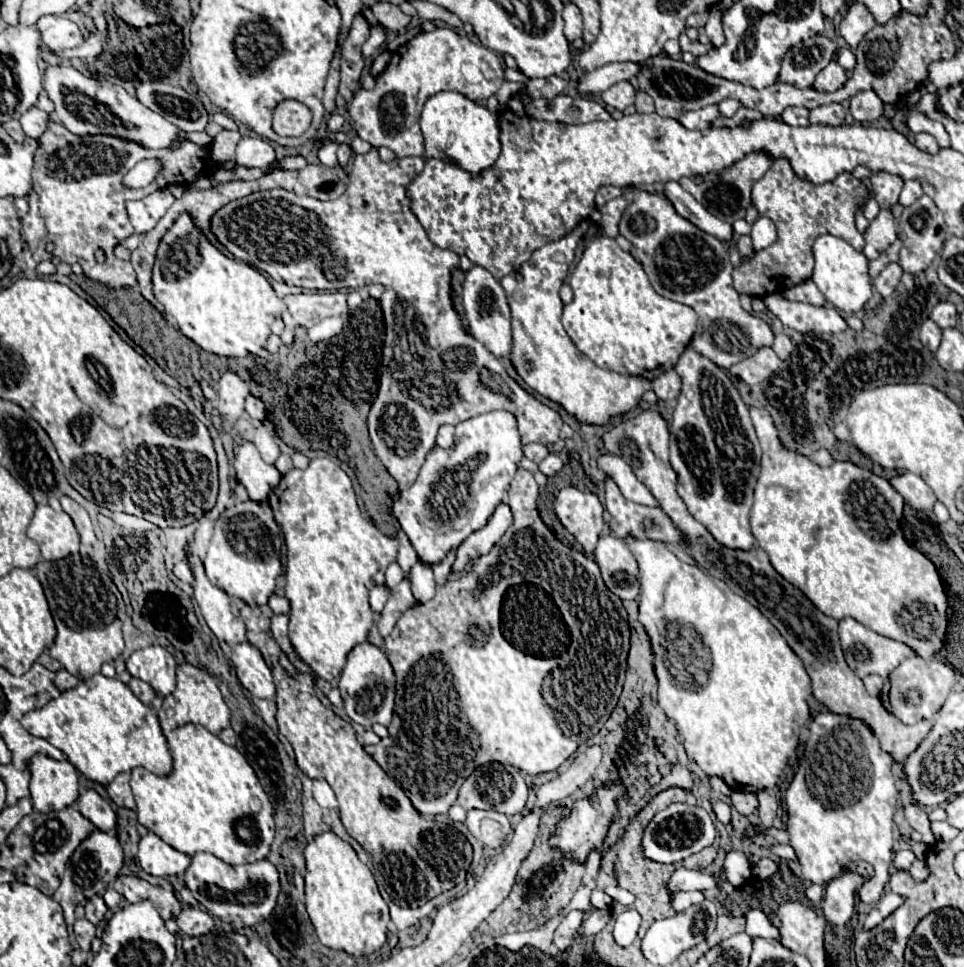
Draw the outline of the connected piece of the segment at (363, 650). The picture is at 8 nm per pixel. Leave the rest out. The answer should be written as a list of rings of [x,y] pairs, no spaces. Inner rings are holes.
[[[371,643],[357,645],[347,659],[347,665],[339,679],[339,691],[345,701],[345,713],[359,725],[371,727],[375,723],[389,725],[395,701],[395,675],[381,649]]]

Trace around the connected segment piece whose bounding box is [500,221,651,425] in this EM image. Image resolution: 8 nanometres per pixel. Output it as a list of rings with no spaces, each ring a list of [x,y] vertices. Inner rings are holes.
[[[581,221],[571,233],[567,233],[559,241],[547,243],[545,247],[533,251],[531,259],[519,267],[519,279],[501,279],[500,283],[503,285],[505,293],[507,293],[507,301],[509,301],[509,307],[511,307],[511,327],[513,327],[511,361],[515,365],[517,373],[523,377],[523,381],[531,389],[535,389],[539,395],[559,403],[567,413],[575,415],[579,421],[593,423],[593,425],[605,425],[609,421],[609,417],[633,409],[639,403],[641,395],[647,389],[651,389],[651,381],[643,379],[643,377],[621,375],[617,371],[609,371],[609,369],[597,367],[587,355],[577,351],[575,343],[569,339],[569,335],[563,329],[563,323],[561,323],[563,301],[559,299],[559,289],[563,285],[563,279],[569,273],[569,265],[573,263],[577,243],[581,241],[581,237],[585,235],[587,229],[589,229],[589,223]]]

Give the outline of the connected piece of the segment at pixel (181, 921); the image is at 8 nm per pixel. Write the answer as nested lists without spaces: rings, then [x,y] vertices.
[[[185,905],[183,911],[179,913],[179,917],[175,919],[179,929],[191,937],[197,937],[197,935],[205,935],[209,931],[213,931],[215,923],[213,923],[213,917],[203,911],[203,909],[195,909],[195,907],[189,907]]]

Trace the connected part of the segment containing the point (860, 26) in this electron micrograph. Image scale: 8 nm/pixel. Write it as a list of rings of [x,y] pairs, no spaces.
[[[853,3],[845,15],[845,19],[841,21],[841,37],[847,41],[849,49],[855,51],[857,45],[863,41],[863,37],[875,27],[875,19],[873,15],[869,15],[869,11],[865,11],[865,7],[861,7],[861,3]]]

